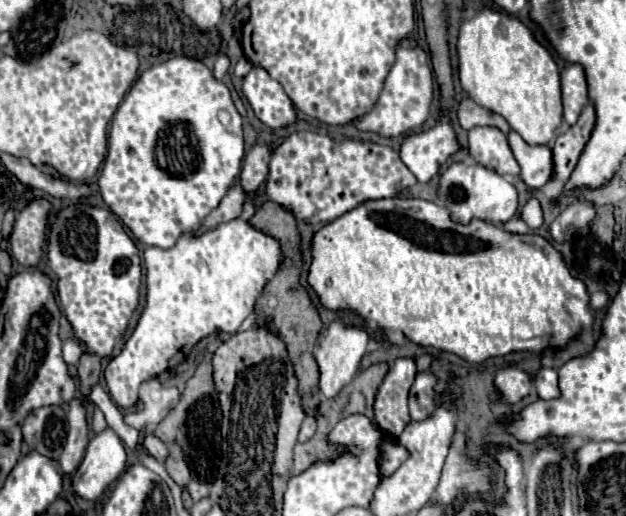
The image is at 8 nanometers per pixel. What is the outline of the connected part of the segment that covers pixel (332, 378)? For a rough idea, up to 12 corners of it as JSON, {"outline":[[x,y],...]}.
{"outline":[[338,320],[320,342],[318,388],[334,398],[356,376],[368,334]]}

